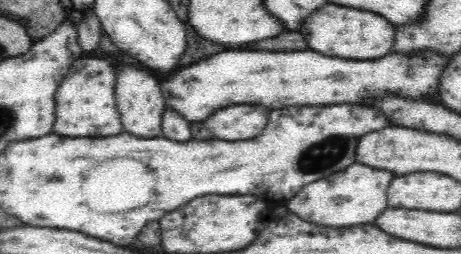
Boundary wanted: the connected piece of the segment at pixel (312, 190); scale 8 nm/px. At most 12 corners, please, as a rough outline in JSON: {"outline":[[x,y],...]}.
{"outline":[[355,162],[285,204],[321,226],[369,224],[391,172]]}

